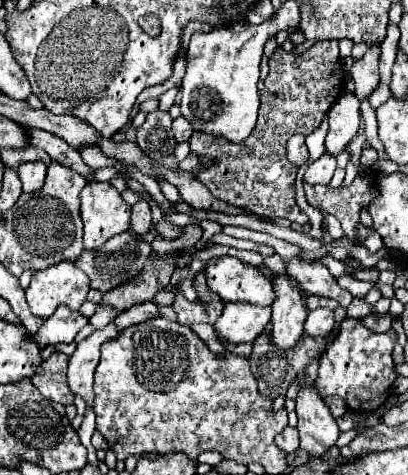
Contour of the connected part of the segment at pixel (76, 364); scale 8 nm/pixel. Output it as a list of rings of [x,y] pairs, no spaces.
[[[111,321],[105,329],[93,331],[87,339],[77,343],[75,353],[69,359],[69,389],[75,395],[81,395],[85,401],[93,401],[93,373],[99,365],[99,347],[107,341],[113,341],[119,337],[119,329]]]

